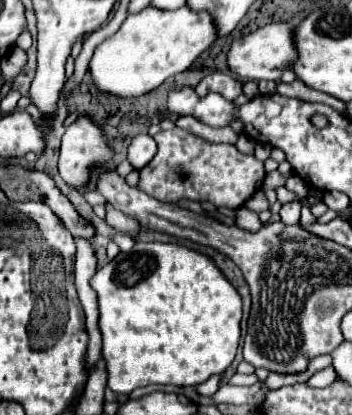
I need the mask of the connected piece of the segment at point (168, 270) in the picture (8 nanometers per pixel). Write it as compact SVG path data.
M136 242L134 248L124 254L120 252L114 260L110 260L106 266L102 266L94 278L92 286L98 294L98 310L100 310L100 332L102 332L102 356L106 360L108 368L108 386L116 394L130 394L134 388L148 386L148 384L176 384L176 386L196 386L208 380L212 374L222 374L234 360L238 340L240 340L240 320L242 320L242 298L236 292L236 288L230 284L230 280L224 276L224 272L214 264L214 260L202 252L196 252L192 248L186 248L182 244L170 244L170 242Z

